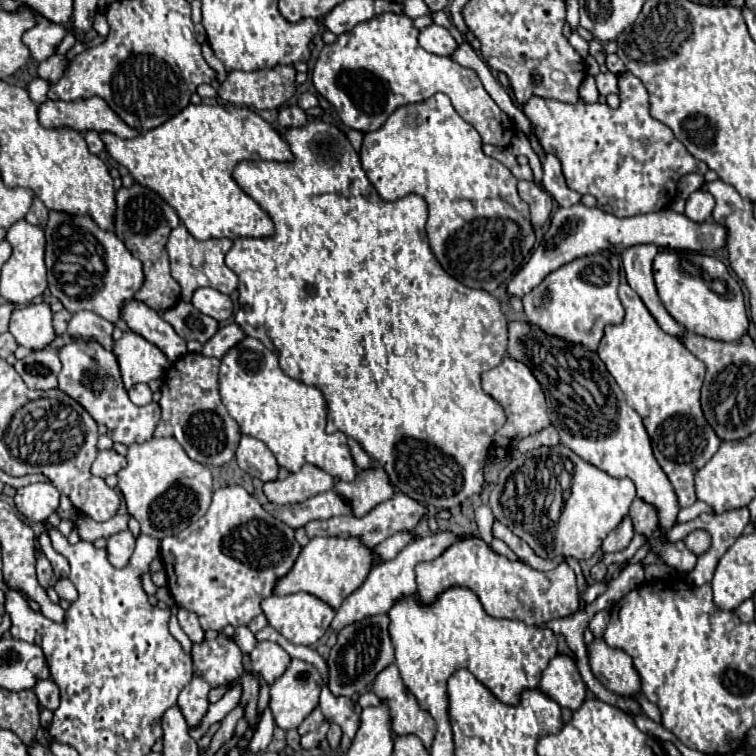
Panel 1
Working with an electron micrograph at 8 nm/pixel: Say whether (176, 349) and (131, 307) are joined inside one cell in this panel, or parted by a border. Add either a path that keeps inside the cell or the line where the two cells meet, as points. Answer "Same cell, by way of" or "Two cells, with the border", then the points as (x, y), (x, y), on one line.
Same cell, by way of (172, 345), (150, 337)

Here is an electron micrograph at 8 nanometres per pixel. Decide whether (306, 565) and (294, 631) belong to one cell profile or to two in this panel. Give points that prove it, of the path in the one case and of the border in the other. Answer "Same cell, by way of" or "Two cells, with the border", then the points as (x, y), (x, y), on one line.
Two cells, with the border (274, 594), (287, 596), (298, 592), (307, 592), (319, 598), (336, 611)

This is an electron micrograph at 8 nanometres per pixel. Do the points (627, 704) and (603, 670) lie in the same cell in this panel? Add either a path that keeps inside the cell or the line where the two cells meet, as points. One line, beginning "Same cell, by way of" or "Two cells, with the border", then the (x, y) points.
Two cells, with the border (587, 645), (588, 662), (592, 669), (592, 674), (608, 690), (620, 696), (632, 697)

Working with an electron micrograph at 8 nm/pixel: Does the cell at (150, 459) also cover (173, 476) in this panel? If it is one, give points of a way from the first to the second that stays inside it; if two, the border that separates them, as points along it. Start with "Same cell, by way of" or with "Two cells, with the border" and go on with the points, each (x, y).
Same cell, by way of (161, 468)

